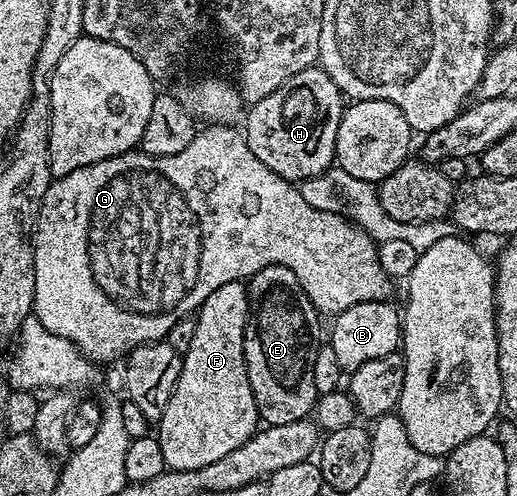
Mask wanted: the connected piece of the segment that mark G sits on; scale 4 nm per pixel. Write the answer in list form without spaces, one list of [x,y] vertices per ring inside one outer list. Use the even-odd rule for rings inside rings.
[[[211,124],[200,129],[195,139],[173,156],[153,156],[144,154],[142,149],[126,150],[123,154],[113,156],[109,160],[101,160],[97,164],[89,164],[85,168],[77,168],[77,172],[69,172],[65,176],[54,179],[45,192],[43,205],[39,208],[39,217],[33,231],[35,247],[35,308],[33,316],[49,328],[57,336],[65,336],[85,357],[96,364],[111,362],[114,358],[122,359],[143,343],[162,342],[177,324],[179,318],[190,318],[199,307],[221,288],[221,284],[229,284],[236,280],[249,280],[261,268],[284,266],[297,276],[301,288],[315,305],[315,309],[323,316],[334,316],[358,302],[368,302],[374,298],[387,300],[392,297],[392,279],[388,277],[379,259],[379,246],[366,230],[356,226],[354,222],[334,214],[321,212],[301,196],[299,186],[287,179],[277,176],[249,148],[246,137],[235,131],[231,124]]]

